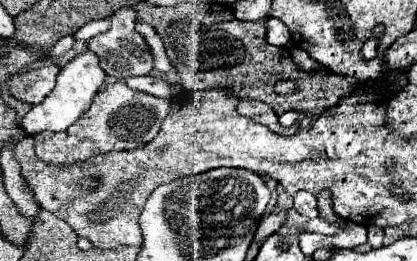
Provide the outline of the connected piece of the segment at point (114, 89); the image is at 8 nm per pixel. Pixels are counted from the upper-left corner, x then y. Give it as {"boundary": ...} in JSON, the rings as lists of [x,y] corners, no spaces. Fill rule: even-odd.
{"boundary":[[[115,82],[109,84],[105,90],[99,90],[91,102],[91,108],[65,132],[35,134],[35,152],[43,162],[73,164],[111,150],[133,150],[151,142],[157,136],[161,122],[165,120],[169,110],[169,100],[145,92],[135,92],[125,82]]]}

